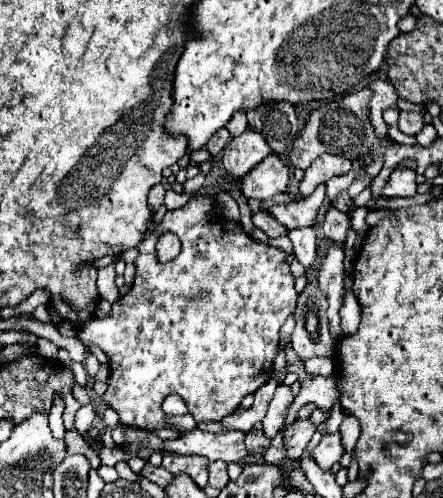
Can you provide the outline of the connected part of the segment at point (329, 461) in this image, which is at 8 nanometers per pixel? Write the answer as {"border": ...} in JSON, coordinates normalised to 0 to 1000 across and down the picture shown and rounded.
{"border":[[[749,869],[749,873],[731,873],[722,894],[709,902],[709,922],[727,942],[745,942],[758,926],[767,926],[777,898],[767,886],[767,869]]]}

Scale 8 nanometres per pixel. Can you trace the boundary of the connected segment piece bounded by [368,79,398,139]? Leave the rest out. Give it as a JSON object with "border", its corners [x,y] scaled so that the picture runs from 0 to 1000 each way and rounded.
{"border":[[[844,159],[831,167],[835,183],[840,183],[840,199],[835,199],[835,243],[844,251],[847,269],[853,277],[869,277],[865,225],[876,215],[894,215],[898,203],[898,187],[889,179],[889,171],[871,159]]]}

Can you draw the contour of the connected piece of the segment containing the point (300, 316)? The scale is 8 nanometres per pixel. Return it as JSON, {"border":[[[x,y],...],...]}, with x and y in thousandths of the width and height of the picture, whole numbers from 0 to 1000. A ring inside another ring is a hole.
{"border":[[[704,556],[673,588],[673,608],[664,620],[668,657],[659,669],[659,697],[682,721],[754,713],[754,685],[740,669],[736,620],[740,604],[718,580],[718,564]]]}

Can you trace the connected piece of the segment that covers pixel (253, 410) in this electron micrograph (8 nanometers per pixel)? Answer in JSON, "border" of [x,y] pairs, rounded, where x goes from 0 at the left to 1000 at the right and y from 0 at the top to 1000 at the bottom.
{"border":[[[614,761],[605,769],[596,769],[582,785],[578,785],[578,801],[573,801],[573,813],[564,821],[533,821],[533,829],[515,833],[501,849],[460,849],[460,853],[447,853],[451,865],[470,865],[470,869],[497,869],[497,865],[551,865],[560,869],[573,849],[591,845],[596,841],[596,829],[605,821],[605,805],[614,801],[614,789],[623,785],[623,777],[632,773],[632,765]]]}

